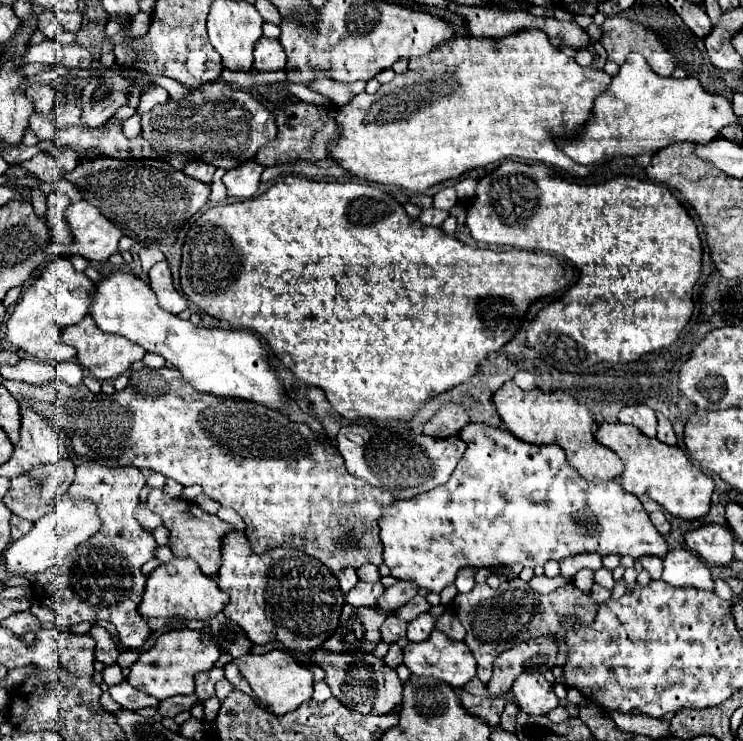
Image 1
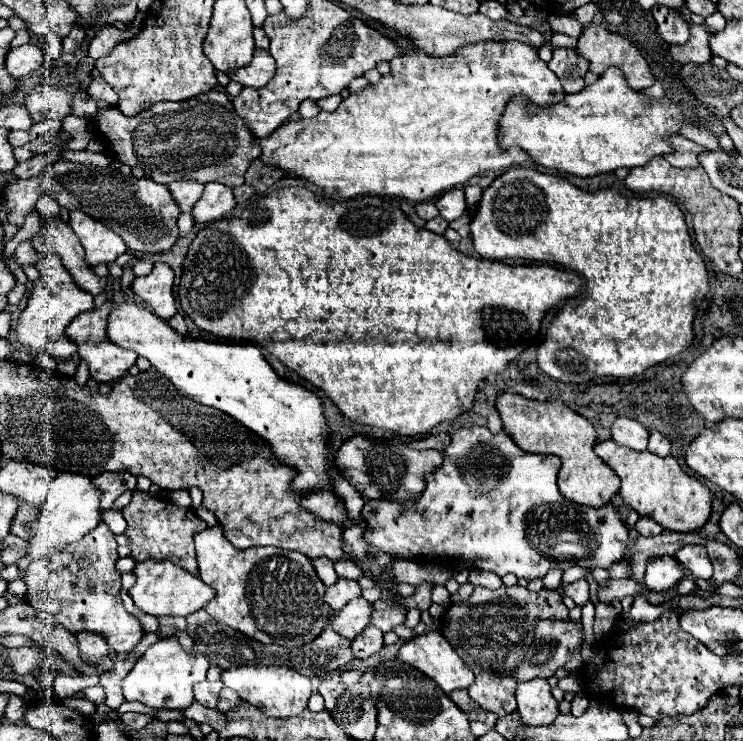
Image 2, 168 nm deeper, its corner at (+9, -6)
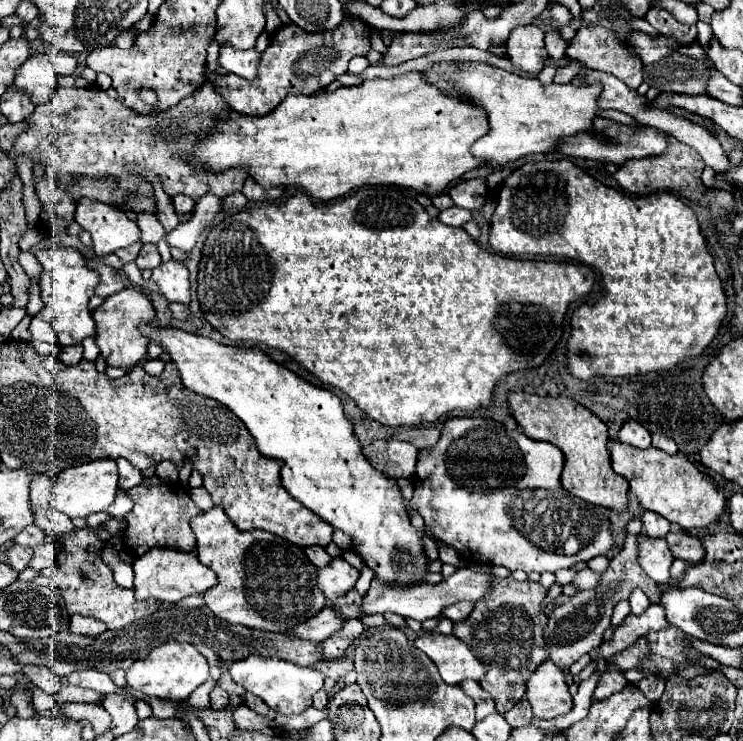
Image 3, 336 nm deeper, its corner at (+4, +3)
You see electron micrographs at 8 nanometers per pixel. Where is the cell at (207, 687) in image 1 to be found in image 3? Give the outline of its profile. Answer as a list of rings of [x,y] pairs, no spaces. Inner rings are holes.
[[[214,687],[214,691],[210,693],[210,707],[212,709],[214,707],[222,707],[222,709],[230,707],[230,695],[222,687]]]

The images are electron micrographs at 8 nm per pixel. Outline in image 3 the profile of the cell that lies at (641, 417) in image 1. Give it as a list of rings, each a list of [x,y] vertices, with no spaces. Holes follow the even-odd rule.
[[[628,419],[622,425],[622,429],[618,431],[618,441],[628,443],[628,445],[638,447],[638,449],[648,449],[650,447],[650,433],[634,419]]]

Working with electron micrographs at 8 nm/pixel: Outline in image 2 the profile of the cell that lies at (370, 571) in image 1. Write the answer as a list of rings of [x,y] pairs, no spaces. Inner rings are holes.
[[[339,560],[335,562],[335,570],[339,576],[343,578],[351,578],[351,580],[359,580],[363,576],[363,572],[357,568],[357,564],[351,564],[349,560]]]

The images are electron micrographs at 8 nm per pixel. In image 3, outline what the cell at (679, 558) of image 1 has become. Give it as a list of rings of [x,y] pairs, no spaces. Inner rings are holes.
[[[640,535],[638,539],[638,563],[646,571],[648,577],[652,577],[658,585],[670,583],[670,565],[672,565],[672,553],[668,549],[666,539],[654,539],[648,535]]]

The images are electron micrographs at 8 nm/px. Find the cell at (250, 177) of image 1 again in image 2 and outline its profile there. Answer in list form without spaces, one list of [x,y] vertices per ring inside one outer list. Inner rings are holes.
[[[211,182],[205,186],[205,192],[201,200],[193,208],[195,224],[213,222],[223,216],[229,216],[237,206],[237,200],[233,196],[233,188],[227,188],[219,182]]]

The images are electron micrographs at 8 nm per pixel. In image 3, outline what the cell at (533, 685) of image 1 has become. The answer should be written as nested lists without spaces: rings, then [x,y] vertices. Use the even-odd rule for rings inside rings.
[[[550,659],[530,675],[526,697],[538,719],[554,719],[574,707],[564,673]]]

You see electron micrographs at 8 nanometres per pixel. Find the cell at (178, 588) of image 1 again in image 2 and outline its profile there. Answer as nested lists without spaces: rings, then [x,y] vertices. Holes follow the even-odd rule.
[[[167,560],[139,562],[133,572],[137,574],[137,582],[129,590],[129,594],[135,602],[135,606],[151,616],[189,616],[189,614],[205,608],[215,598],[215,590],[211,586],[207,586],[197,574],[191,574]]]

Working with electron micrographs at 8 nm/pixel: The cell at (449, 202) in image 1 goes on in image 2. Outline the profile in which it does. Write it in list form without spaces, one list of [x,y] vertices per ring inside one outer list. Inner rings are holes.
[[[459,188],[447,190],[447,192],[435,202],[435,206],[437,206],[437,210],[439,210],[439,216],[445,218],[447,222],[457,220],[457,218],[467,210],[463,190],[459,190]]]

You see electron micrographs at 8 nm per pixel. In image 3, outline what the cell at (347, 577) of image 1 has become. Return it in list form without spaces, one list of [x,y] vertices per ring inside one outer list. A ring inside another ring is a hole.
[[[314,545],[314,547],[304,547],[304,553],[306,553],[308,561],[314,563],[316,567],[324,567],[324,565],[328,565],[328,563],[332,561],[332,557],[324,551],[324,547],[318,547],[318,545]]]

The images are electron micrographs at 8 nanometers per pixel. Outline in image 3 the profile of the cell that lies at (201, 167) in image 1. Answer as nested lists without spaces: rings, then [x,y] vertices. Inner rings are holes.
[[[176,195],[176,199],[172,199],[172,203],[174,203],[174,209],[178,215],[188,215],[194,209],[194,199],[188,199],[186,195]]]

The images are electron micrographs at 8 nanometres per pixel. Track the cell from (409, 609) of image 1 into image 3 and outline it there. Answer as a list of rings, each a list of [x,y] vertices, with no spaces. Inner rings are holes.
[[[350,589],[344,597],[336,599],[336,601],[328,601],[326,607],[330,609],[338,609],[338,615],[340,617],[346,617],[346,619],[360,619],[362,617],[362,611],[360,611],[360,597],[356,595],[354,589]]]

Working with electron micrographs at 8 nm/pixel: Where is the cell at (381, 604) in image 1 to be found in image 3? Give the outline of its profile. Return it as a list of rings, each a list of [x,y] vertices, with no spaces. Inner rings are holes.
[[[322,609],[312,619],[306,619],[302,623],[298,623],[296,627],[292,627],[288,631],[288,635],[294,635],[304,641],[318,641],[320,643],[320,641],[328,639],[332,633],[336,633],[342,625],[344,625],[344,619],[334,609]]]

